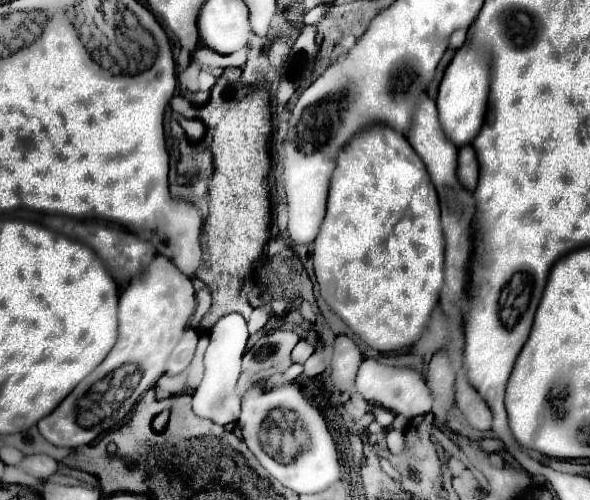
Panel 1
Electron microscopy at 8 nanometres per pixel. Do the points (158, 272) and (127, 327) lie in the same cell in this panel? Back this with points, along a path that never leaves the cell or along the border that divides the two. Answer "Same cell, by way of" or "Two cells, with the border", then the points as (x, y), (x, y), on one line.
Same cell, by way of (131, 327)

